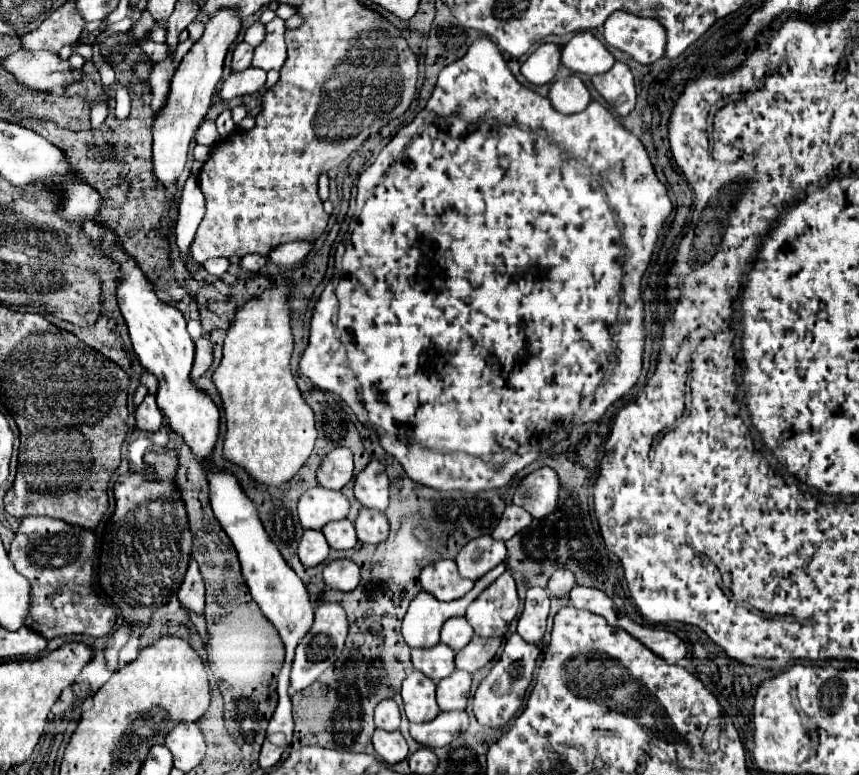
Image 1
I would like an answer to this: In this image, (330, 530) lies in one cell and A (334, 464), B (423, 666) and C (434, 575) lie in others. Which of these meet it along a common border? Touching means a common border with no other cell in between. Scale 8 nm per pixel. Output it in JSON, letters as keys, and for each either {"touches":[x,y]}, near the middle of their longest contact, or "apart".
{"A":"apart","B":"apart","C":"apart"}

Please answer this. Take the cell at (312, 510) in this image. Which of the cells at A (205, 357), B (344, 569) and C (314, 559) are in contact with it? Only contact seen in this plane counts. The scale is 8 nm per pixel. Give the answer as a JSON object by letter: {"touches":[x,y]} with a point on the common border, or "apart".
{"A":"apart","B":"apart","C":{"touches":[311,529]}}

